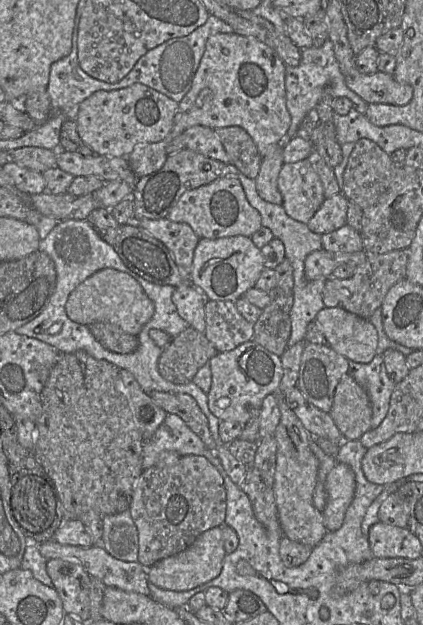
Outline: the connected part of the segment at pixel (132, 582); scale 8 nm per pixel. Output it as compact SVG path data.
M54 540L38 544L42 556L48 559L64 559L80 564L92 578L100 580L104 585L121 589L126 592L134 592L150 596L148 586L147 569L138 561L125 562L112 557L101 545L81 547L73 545L62 545Z

